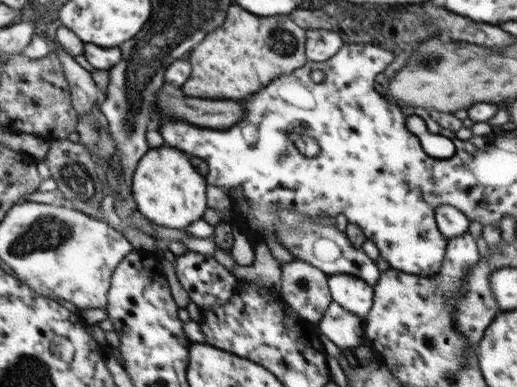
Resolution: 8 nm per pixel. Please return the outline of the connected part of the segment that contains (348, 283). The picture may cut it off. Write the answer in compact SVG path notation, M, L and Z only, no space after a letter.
M348 274L328 277L331 299L345 310L364 319L373 304L373 287L364 280Z

